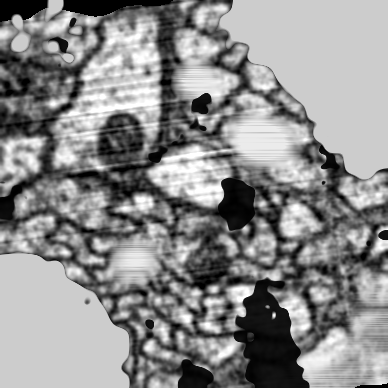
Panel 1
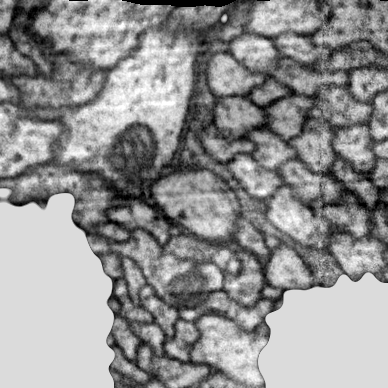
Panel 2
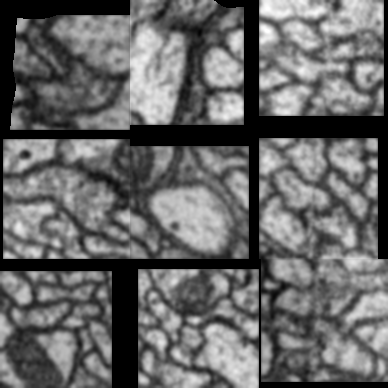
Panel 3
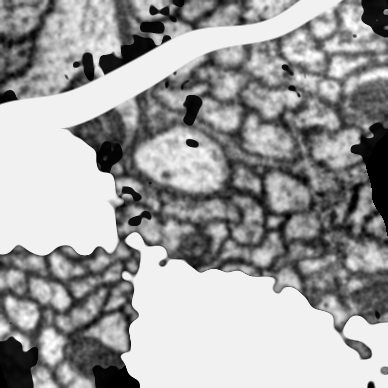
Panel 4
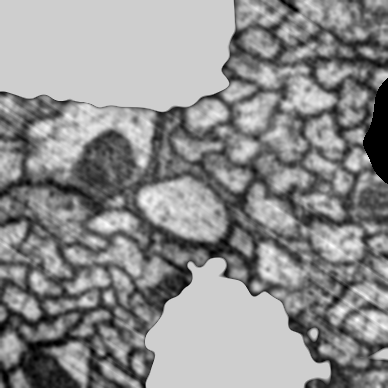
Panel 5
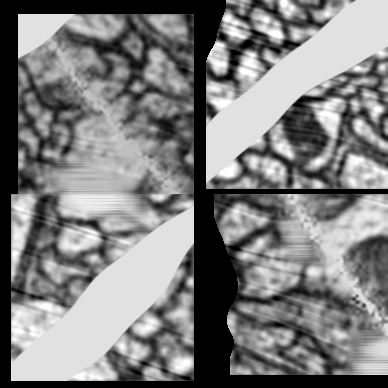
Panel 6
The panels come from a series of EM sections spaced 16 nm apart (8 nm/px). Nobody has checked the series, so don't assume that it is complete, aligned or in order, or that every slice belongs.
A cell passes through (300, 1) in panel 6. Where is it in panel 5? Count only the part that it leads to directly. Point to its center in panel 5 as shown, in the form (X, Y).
(40, 243)

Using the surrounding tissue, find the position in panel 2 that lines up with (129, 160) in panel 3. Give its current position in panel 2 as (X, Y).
(121, 158)

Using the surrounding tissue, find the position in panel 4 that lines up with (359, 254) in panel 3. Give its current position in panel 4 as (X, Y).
(348, 132)

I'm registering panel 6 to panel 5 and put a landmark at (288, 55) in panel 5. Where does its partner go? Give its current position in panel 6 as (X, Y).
(178, 204)

